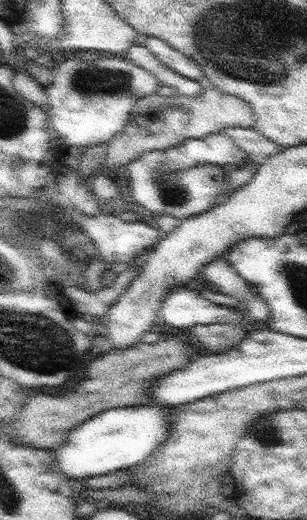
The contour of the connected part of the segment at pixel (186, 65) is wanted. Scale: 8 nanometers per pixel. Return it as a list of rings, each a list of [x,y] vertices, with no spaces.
[[[148,36],[145,46],[148,47],[164,65],[170,67],[170,69],[181,73],[184,77],[205,81],[204,70],[198,65],[198,62],[176,51],[176,49],[171,47],[166,41]]]

